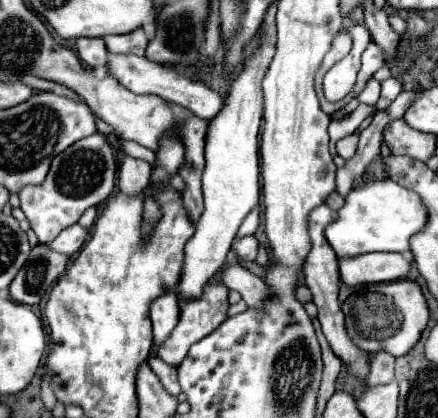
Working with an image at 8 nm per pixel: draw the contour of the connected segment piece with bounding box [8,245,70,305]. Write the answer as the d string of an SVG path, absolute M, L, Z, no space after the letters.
M42 245L32 247L28 261L8 287L10 297L24 305L38 305L58 275L64 273L68 259L68 255L58 255Z

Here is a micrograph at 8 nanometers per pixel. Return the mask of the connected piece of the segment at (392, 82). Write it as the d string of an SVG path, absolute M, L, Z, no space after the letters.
M388 79L388 81L384 81L382 83L382 95L380 95L380 101L376 103L376 107L378 107L378 111L384 111L396 97L398 97L398 93L402 91L402 83L398 81L398 79Z

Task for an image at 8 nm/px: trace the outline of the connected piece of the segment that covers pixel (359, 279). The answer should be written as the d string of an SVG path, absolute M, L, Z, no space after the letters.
M364 253L338 259L340 279L348 287L404 279L410 263L400 253Z

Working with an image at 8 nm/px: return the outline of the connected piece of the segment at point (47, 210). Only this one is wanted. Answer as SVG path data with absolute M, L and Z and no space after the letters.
M100 133L80 139L70 149L56 155L44 183L38 187L24 187L20 191L20 207L30 221L32 231L38 235L38 241L50 243L62 229L74 225L88 207L106 201L114 189L114 173L114 149Z

